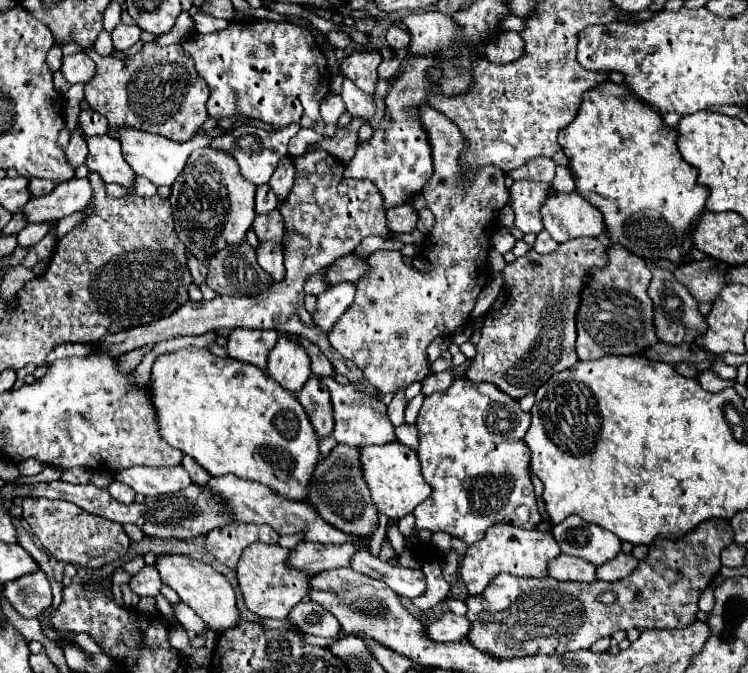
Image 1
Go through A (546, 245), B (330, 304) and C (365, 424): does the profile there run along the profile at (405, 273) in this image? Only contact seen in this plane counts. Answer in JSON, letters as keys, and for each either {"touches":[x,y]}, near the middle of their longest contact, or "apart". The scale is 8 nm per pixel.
{"A":"apart","B":{"touches":[347,308]},"C":{"touches":[366,393]}}

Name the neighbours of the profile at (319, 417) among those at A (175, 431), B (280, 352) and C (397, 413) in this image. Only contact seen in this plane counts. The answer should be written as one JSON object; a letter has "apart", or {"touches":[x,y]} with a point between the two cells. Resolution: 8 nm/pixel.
{"A":{"touches":[308,416]},"B":{"touches":[304,383]},"C":"apart"}

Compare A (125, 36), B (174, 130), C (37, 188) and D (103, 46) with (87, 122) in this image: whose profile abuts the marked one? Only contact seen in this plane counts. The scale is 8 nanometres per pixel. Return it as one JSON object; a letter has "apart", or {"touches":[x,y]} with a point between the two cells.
{"A":"apart","B":{"touches":[100,114]},"C":"apart","D":"apart"}

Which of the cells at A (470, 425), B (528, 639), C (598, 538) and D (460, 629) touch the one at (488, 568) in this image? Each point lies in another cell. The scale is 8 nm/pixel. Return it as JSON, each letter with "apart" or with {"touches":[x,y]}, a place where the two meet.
{"A":{"touches":[510,524]},"B":{"touches":[508,574]},"C":{"touches":[556,540]},"D":"apart"}

